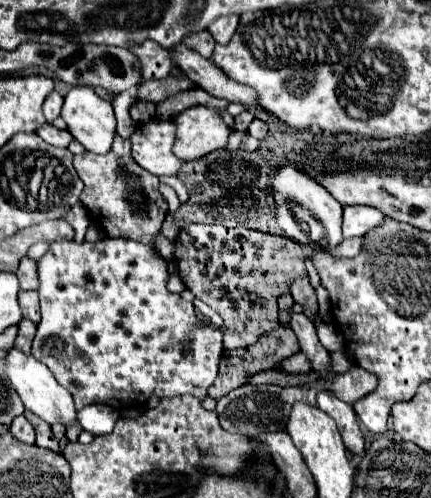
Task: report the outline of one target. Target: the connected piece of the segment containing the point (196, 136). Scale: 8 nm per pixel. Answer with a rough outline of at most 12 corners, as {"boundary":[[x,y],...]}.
{"boundary":[[191,106],[175,118],[175,154],[195,160],[225,148],[219,110]]}

